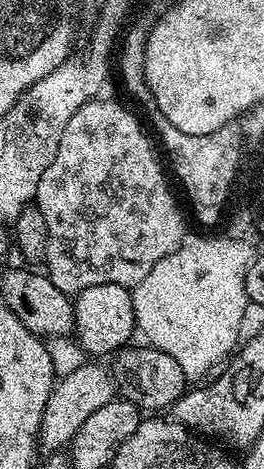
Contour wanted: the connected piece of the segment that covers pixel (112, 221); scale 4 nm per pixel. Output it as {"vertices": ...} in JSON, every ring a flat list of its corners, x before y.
{"vertices":[[89,99,81,109,74,111,74,115,70,115,70,123,66,123,66,131,62,131,62,139,58,143,58,155,54,155,54,163,42,171,34,198,49,231,45,253,46,276,52,280,54,287,58,287,58,291,69,295,102,283,125,287,142,283,142,279,150,275,154,263,158,263,158,259,166,259,166,255,176,250,186,236,180,205,164,178,165,166,162,161,160,166,156,158,157,146,149,130,140,126,139,119,126,106,116,101,100,100]]}

